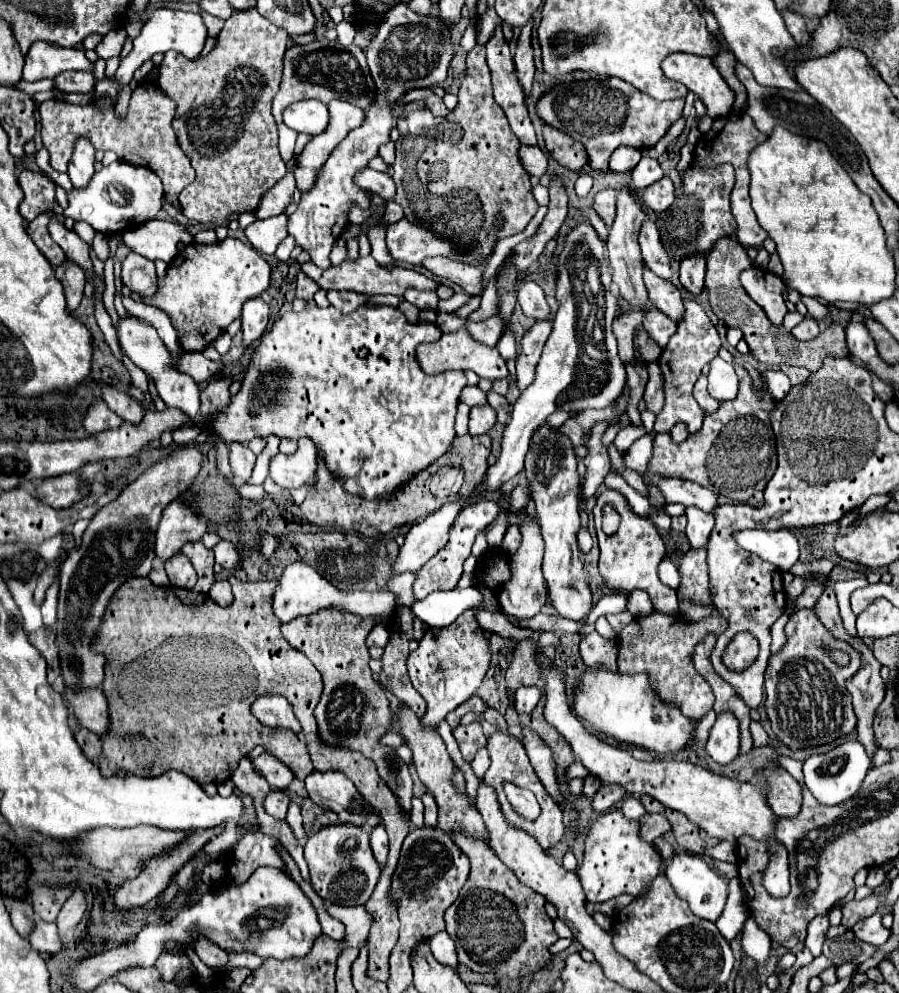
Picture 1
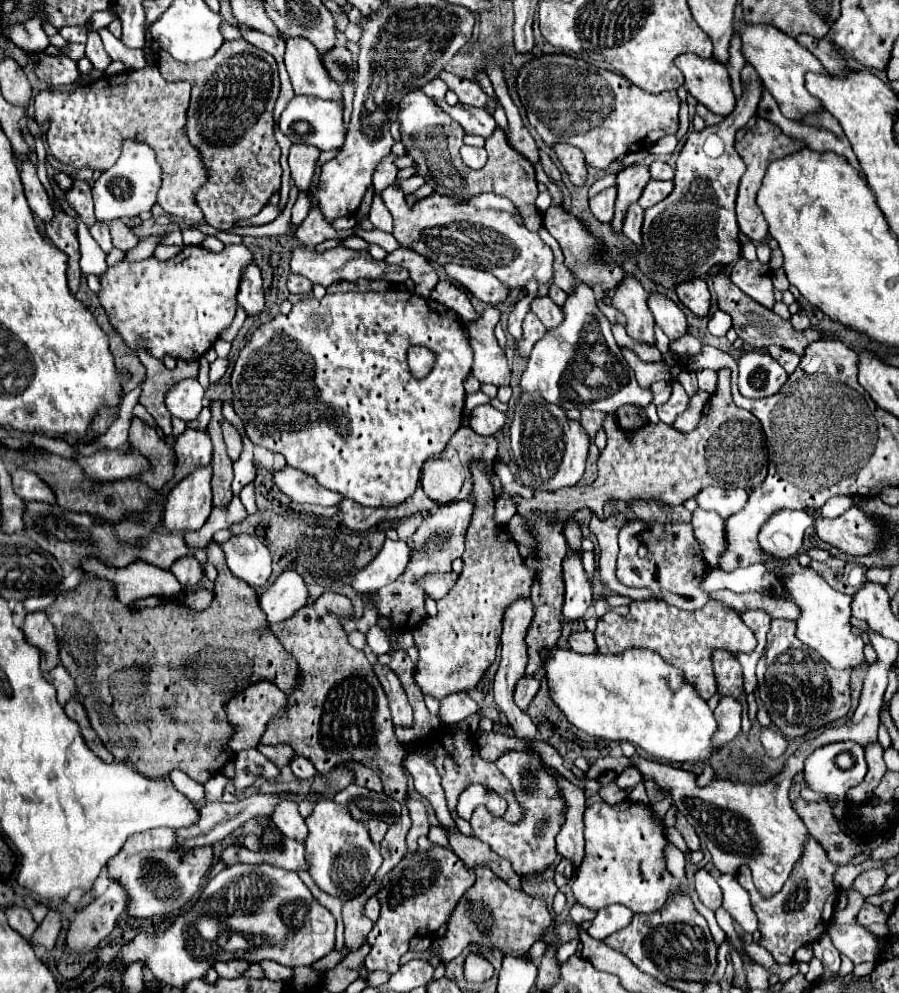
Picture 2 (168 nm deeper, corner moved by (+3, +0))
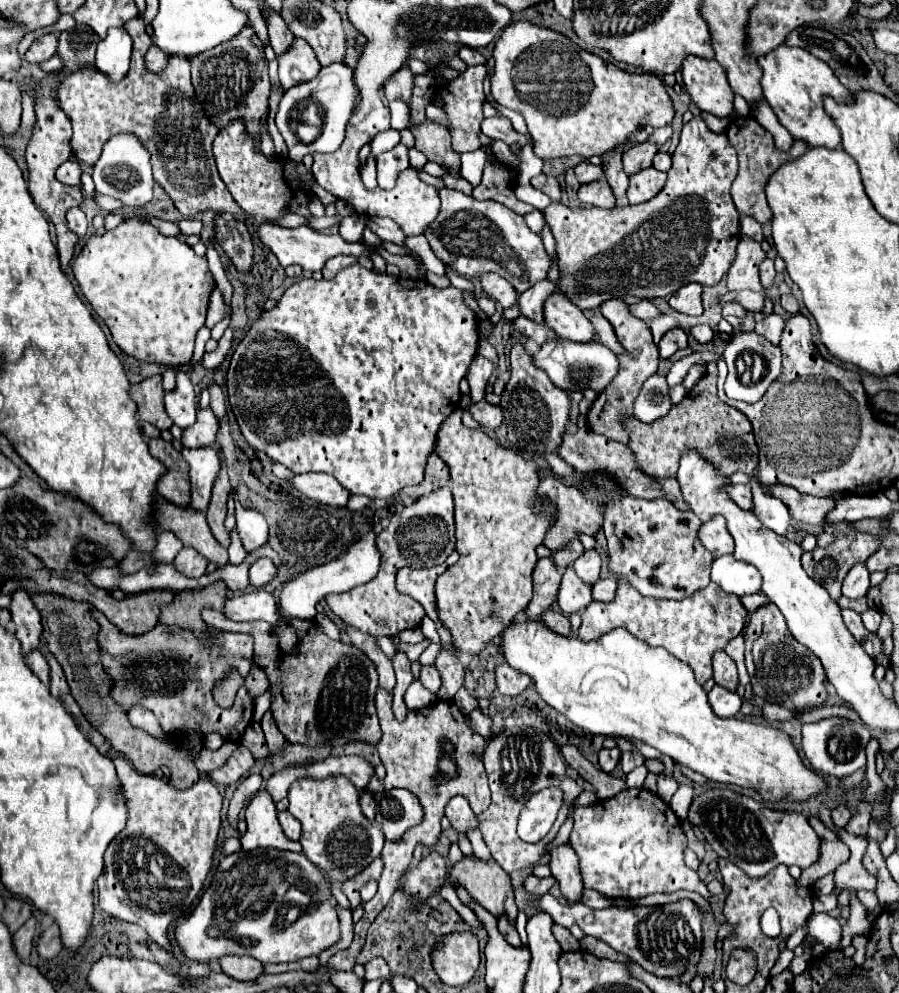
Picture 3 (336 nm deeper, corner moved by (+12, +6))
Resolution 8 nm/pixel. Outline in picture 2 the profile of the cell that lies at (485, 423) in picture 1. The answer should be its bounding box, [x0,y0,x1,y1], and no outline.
[470,404,506,436]

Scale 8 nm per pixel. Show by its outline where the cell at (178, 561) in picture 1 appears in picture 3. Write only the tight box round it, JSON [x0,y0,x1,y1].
[173,546,207,578]

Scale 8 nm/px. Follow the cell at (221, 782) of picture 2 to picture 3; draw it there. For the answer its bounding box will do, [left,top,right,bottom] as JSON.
[97,756,223,950]

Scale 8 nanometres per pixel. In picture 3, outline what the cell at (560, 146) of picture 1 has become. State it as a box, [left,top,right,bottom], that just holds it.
[573,162,601,184]

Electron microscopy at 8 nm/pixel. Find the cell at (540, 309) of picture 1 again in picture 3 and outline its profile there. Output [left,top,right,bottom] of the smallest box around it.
[545,292,595,342]

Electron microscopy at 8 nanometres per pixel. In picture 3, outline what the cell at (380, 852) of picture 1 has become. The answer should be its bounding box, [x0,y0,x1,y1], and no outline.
[359,790,375,820]

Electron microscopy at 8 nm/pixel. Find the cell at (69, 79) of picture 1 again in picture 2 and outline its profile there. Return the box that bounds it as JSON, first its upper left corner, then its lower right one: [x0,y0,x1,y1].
[36,56,80,86]

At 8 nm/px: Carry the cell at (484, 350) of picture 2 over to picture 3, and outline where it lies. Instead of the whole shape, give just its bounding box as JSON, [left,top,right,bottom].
[467,356,495,402]

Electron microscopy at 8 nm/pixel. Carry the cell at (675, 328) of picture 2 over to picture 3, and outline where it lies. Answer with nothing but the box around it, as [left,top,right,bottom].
[659,328,687,358]

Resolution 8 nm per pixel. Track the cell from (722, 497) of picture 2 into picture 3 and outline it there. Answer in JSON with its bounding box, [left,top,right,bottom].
[721,484,751,510]

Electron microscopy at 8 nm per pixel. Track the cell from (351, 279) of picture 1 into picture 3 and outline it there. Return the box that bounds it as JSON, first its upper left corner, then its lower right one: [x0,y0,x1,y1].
[259,222,417,278]

